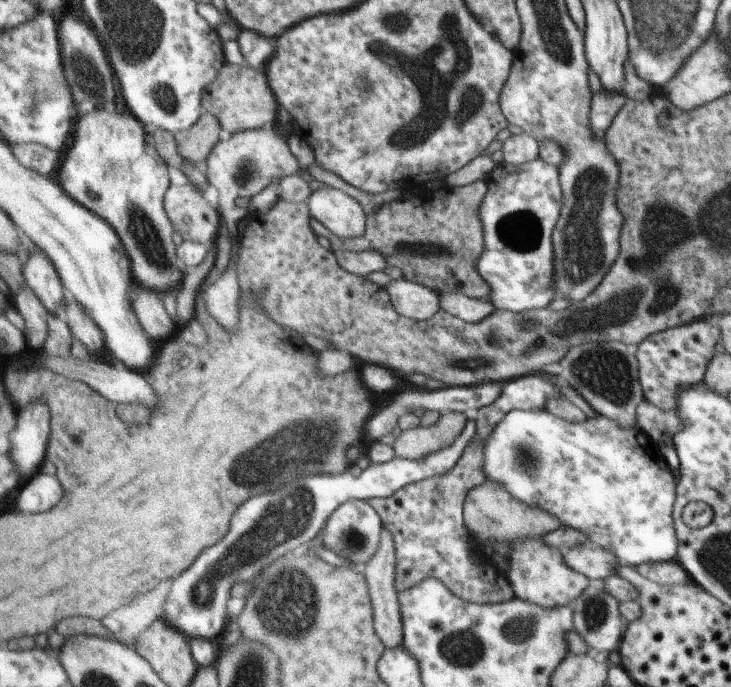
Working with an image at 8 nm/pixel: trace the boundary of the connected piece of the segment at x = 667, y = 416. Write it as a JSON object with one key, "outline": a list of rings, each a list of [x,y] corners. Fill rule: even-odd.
{"outline":[[[646,400],[637,408],[636,424],[638,430],[642,430],[657,443],[660,443],[665,435],[673,438],[683,429],[682,419],[676,408],[662,410]]]}

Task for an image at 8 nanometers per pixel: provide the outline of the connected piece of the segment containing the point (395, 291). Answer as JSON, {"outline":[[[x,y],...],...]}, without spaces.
{"outline":[[[408,278],[392,280],[387,286],[394,308],[402,316],[423,321],[438,310],[438,298],[424,286],[408,282]]]}

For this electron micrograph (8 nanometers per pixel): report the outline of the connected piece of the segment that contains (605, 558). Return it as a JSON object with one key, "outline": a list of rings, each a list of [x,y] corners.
{"outline":[[[592,543],[578,545],[564,553],[569,567],[584,573],[591,583],[600,583],[607,578],[618,576],[621,563],[611,551]]]}

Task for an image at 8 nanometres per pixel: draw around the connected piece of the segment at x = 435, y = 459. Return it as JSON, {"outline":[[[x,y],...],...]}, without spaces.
{"outline":[[[469,417],[452,444],[427,454],[423,459],[395,456],[384,464],[371,463],[360,477],[354,477],[350,473],[308,476],[304,480],[300,478],[282,486],[276,492],[254,496],[254,500],[250,500],[250,504],[246,504],[246,508],[242,508],[242,512],[234,516],[234,532],[230,532],[226,540],[220,540],[218,544],[206,548],[206,552],[198,556],[190,572],[184,572],[182,576],[178,576],[178,580],[172,580],[162,619],[183,632],[189,640],[196,637],[214,640],[230,627],[226,602],[231,598],[230,588],[236,582],[252,582],[287,551],[302,550],[314,540],[329,516],[345,502],[388,498],[407,484],[448,472],[474,435],[475,419]]]}

